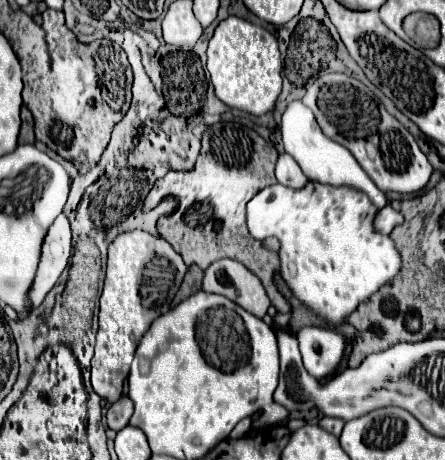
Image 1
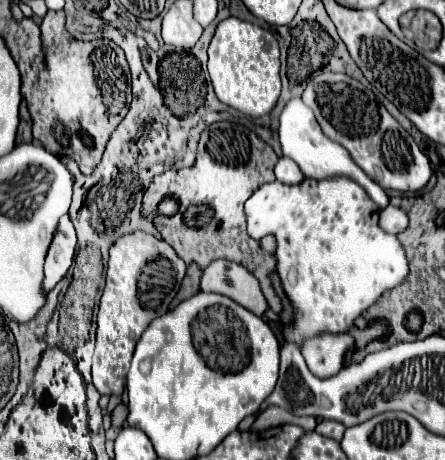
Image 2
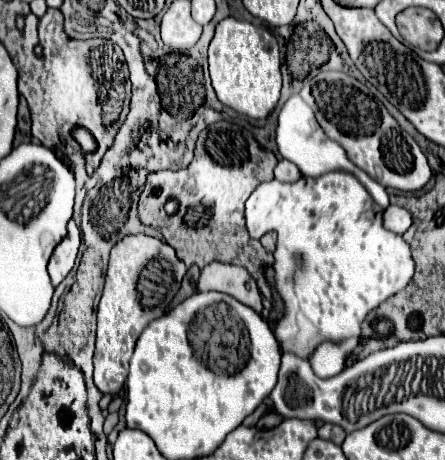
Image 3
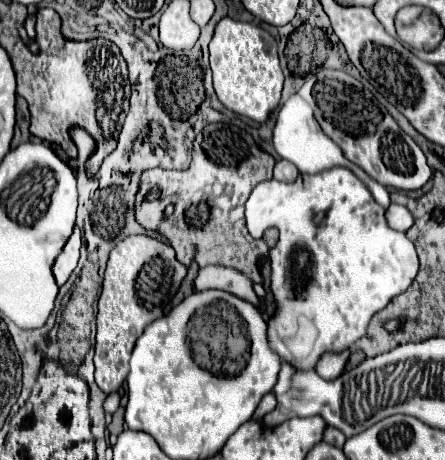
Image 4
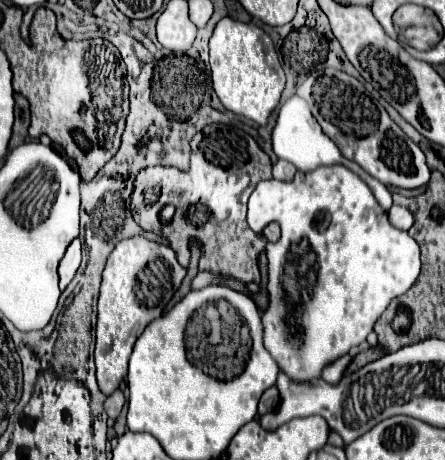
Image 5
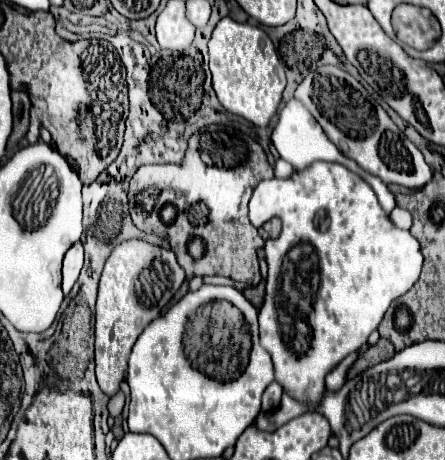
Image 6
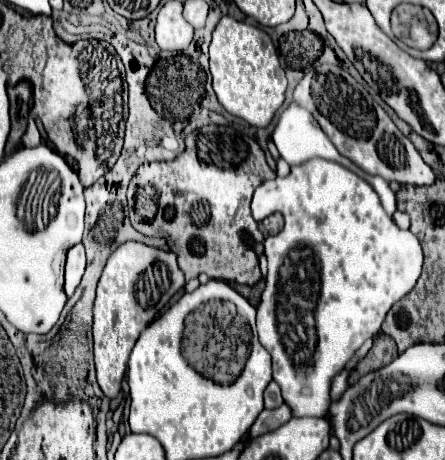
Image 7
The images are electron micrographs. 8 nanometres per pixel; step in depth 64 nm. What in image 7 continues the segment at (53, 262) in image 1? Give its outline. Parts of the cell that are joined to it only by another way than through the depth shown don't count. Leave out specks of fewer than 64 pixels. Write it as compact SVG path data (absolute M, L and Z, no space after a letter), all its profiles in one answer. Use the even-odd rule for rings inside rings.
M76 244L72 250L68 250L68 258L66 258L66 284L64 284L66 296L72 296L74 294L76 286L82 280L84 268L86 268L84 246L82 244Z

